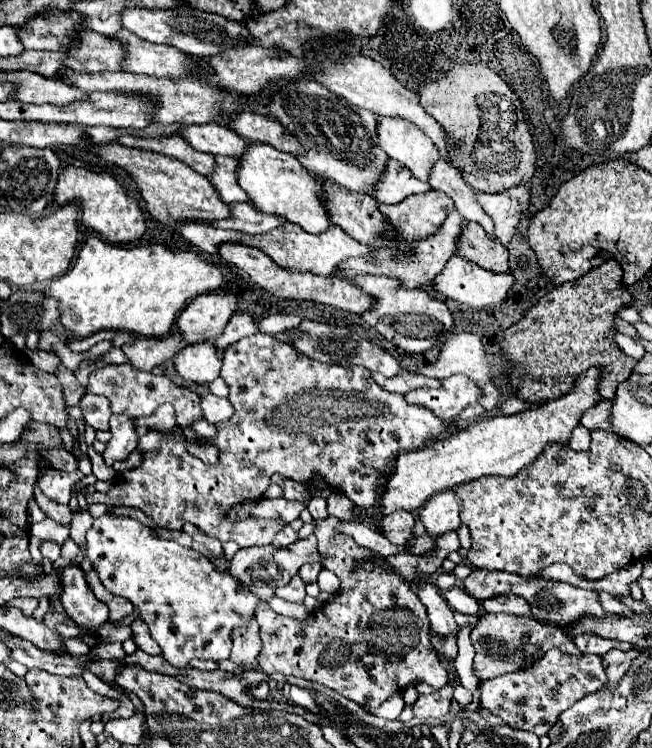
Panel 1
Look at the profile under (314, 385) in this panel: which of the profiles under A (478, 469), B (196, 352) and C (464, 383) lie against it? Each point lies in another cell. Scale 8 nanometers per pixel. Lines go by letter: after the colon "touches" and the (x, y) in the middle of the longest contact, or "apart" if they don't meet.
A: touches (404, 452)
B: touches (221, 364)
C: touches (427, 408)

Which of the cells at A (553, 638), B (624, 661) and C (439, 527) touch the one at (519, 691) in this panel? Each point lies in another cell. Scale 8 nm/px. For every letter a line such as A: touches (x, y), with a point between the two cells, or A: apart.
A: touches (535, 663)
B: touches (604, 671)
C: apart

